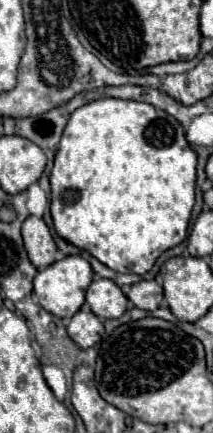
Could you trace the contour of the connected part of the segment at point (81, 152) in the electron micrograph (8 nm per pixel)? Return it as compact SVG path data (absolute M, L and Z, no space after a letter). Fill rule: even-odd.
M97 99L75 109L63 131L51 171L53 227L67 243L89 251L95 259L119 273L147 273L155 259L187 237L195 203L197 155L189 147L181 123L169 113L123 99Z

